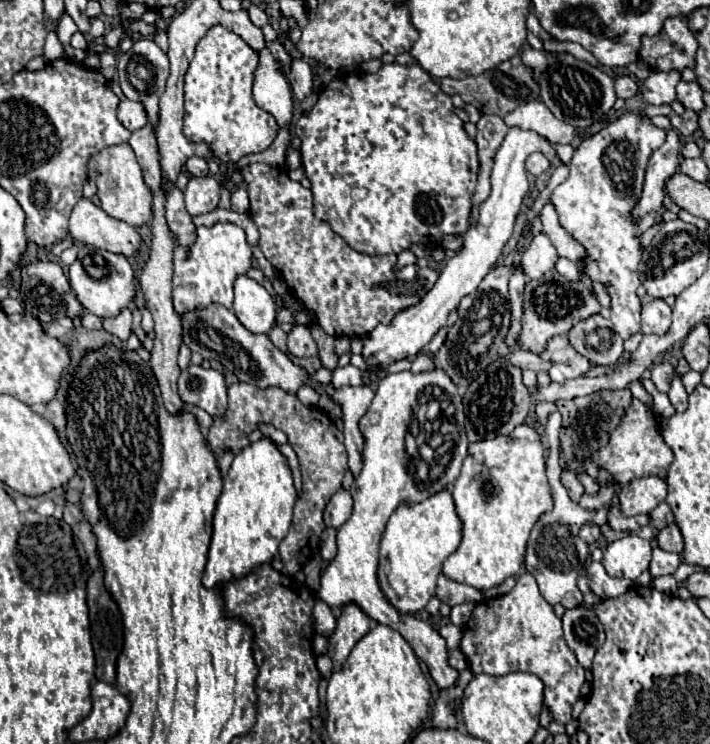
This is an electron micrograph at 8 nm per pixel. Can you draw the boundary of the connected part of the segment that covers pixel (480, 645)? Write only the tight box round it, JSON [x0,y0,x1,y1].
[460,572,584,722]

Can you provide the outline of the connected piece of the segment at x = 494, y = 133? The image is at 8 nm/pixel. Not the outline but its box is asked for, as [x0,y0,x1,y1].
[472,114,508,224]

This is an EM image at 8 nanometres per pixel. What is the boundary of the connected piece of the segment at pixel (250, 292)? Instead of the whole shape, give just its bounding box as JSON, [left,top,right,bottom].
[234,276,276,334]

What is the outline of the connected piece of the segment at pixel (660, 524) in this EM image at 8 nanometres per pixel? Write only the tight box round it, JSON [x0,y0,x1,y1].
[650,502,674,530]

